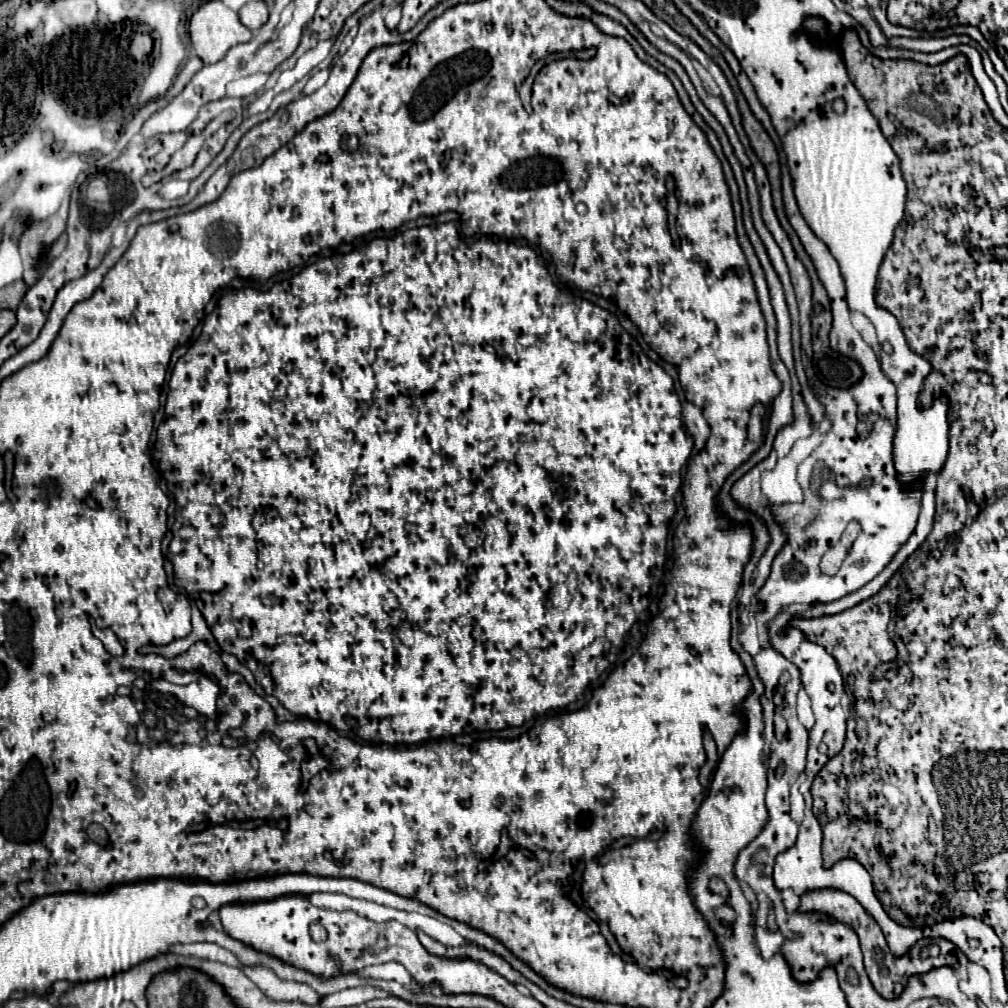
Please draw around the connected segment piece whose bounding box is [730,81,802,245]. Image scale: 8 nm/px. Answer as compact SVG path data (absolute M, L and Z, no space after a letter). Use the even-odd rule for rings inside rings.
M730 81L732 83L732 89L738 93L738 109L742 113L742 125L744 125L744 131L750 139L750 145L754 149L754 153L758 155L758 159L764 163L766 171L768 171L768 177L770 177L770 185L772 185L772 197L774 197L774 209L776 209L776 215L778 215L778 221L782 223L782 227L786 229L786 233L792 237L794 245L802 245L796 241L794 237L794 231L792 227L788 225L788 219L784 215L784 205L782 205L782 191L780 191L780 165L778 165L778 155L776 155L776 149L774 149L774 143L772 139L768 137L768 133L764 131L764 127L760 127L760 121L752 115L748 103L744 101L744 97L740 95L738 91L738 85L736 81Z

